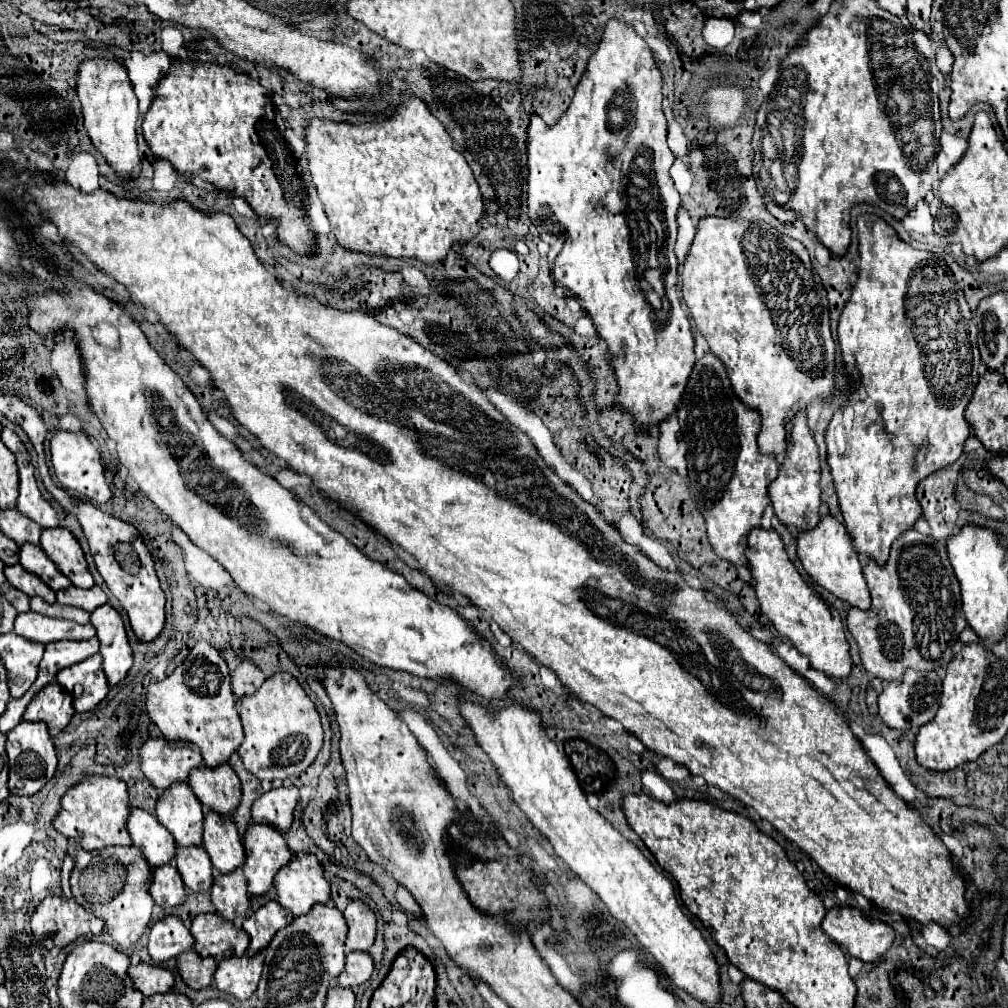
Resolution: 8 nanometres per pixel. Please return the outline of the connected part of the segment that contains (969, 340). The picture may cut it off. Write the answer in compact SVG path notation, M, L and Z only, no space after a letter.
M859 216L857 228L859 228L861 270L859 270L859 280L853 286L851 300L847 302L847 306L845 306L841 318L839 318L839 346L841 346L841 354L843 354L843 362L845 362L845 372L847 372L847 376L853 378L855 390L849 394L849 398L841 406L841 410L835 412L831 424L825 432L825 442L827 442L827 452L829 452L827 464L829 464L833 480L835 480L835 490L837 490L845 528L847 528L849 536L853 538L853 548L855 548L857 554L865 554L871 560L875 560L879 566L885 566L887 560L889 560L891 544L901 534L911 530L915 526L915 522L921 518L921 506L915 498L917 484L923 478L927 478L929 474L943 470L945 466L953 464L961 456L965 440L971 436L971 428L965 420L965 408L967 408L967 404L973 396L977 382L979 382L977 370L979 370L981 358L979 358L979 348L977 348L977 326L973 322L973 312L969 310L963 292L957 288L957 280L951 274L949 266L945 264L945 260L941 256L931 254L931 252L915 250L909 244L903 244L903 240L899 240L895 236L895 230L879 216Z

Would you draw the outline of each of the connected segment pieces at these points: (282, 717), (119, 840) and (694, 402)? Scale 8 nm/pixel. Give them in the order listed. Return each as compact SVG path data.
M287 672L269 676L255 694L241 698L239 714L245 730L245 740L239 746L239 756L245 768L255 778L285 780L307 770L315 762L323 746L321 718L315 704L311 702L311 698L307 696L307 692L295 676Z
M89 776L63 796L61 810L57 812L53 826L63 836L77 842L89 852L103 846L131 846L133 842L127 832L129 810L129 796L123 780L109 776Z
M707 352L701 360L697 360L691 380L687 384L687 392L683 396L683 404L677 410L677 418L683 426L683 440L687 442L687 466L691 492L699 510L707 522L707 536L715 550L715 554L735 566L747 566L745 548L747 536L753 528L761 526L763 510L769 506L767 488L777 478L777 462L773 456L763 456L757 448L757 434L761 428L761 420L757 412L751 412L745 404L739 404L739 398L731 392L731 382L727 380L727 372L717 356Z

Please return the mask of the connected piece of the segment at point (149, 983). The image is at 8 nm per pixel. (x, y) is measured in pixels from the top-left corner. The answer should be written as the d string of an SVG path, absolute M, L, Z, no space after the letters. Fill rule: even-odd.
M139 962L137 966L129 966L129 978L133 980L133 988L139 990L145 998L153 994L167 994L173 990L173 974L161 966L151 966Z

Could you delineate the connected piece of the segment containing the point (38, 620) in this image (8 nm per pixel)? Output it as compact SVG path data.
M35 612L19 614L15 620L15 634L35 642L57 642L57 640L89 640L97 632L91 624L77 624L69 620L49 618Z

